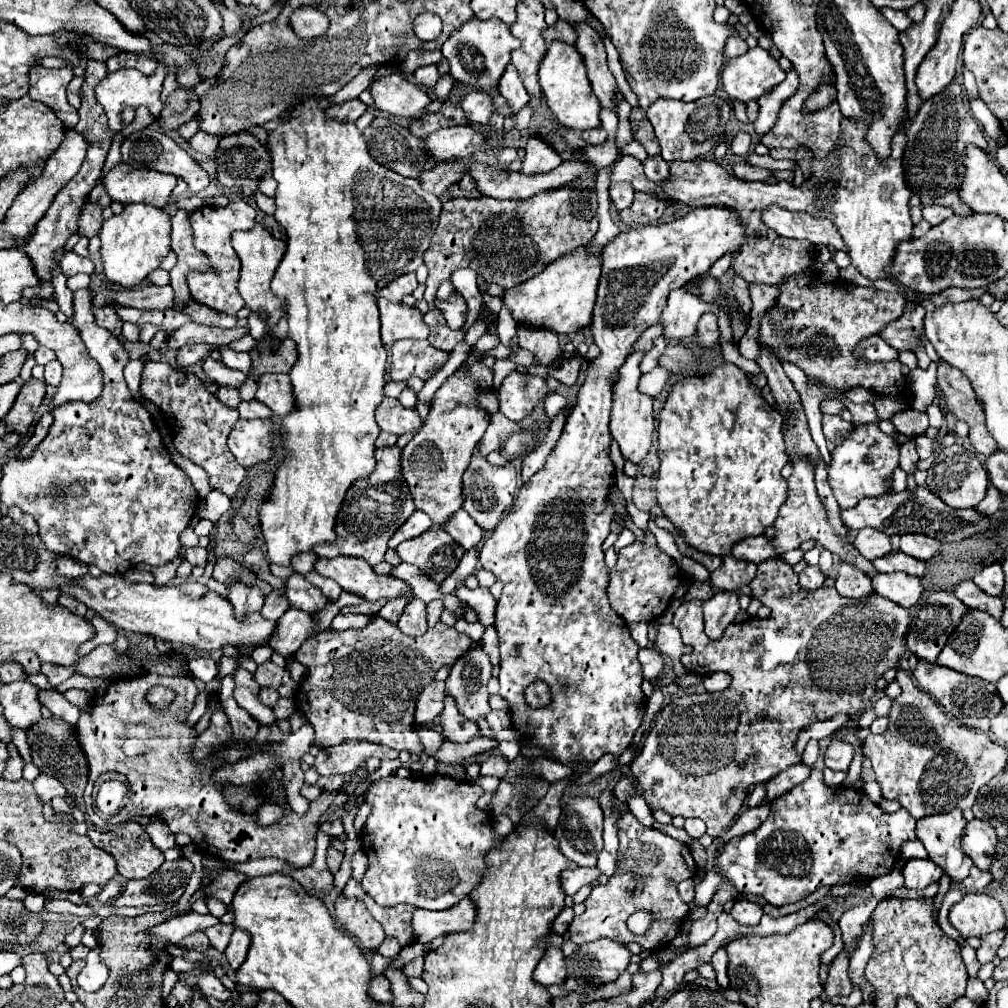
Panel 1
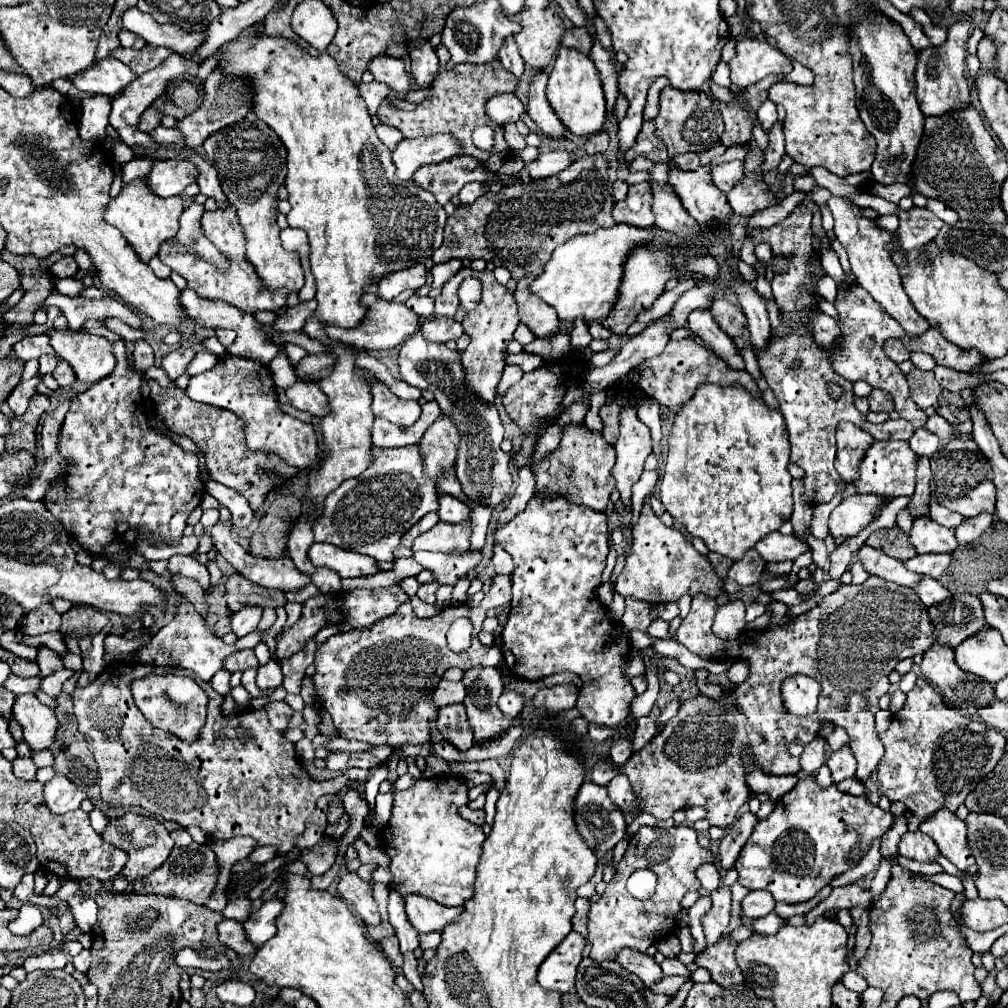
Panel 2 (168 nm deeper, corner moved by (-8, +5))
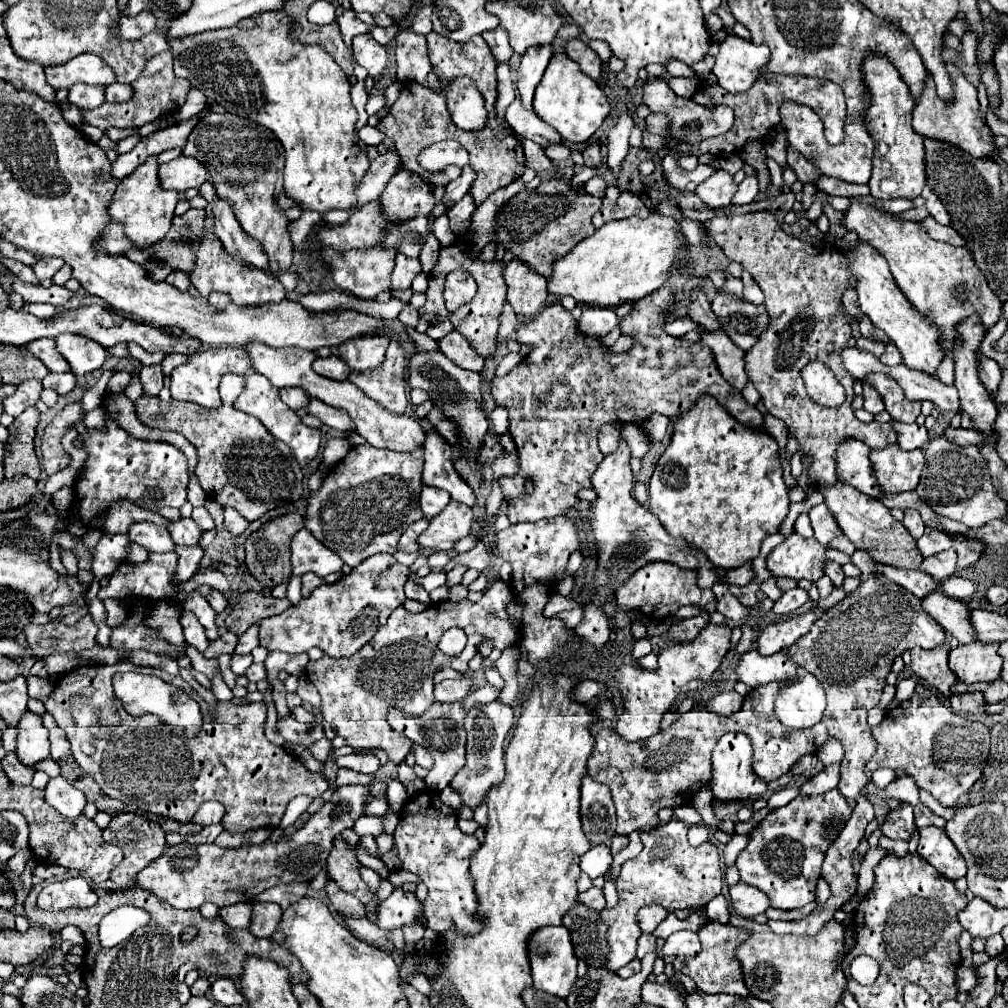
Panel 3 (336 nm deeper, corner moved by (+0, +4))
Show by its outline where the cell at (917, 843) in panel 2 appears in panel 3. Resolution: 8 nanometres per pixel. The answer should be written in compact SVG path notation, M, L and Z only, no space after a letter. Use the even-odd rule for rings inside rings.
M900 803L900 807L890 809L884 815L884 821L880 823L880 829L884 835L892 837L892 839L904 839L908 841L914 829L914 815L912 815L912 805L908 803Z

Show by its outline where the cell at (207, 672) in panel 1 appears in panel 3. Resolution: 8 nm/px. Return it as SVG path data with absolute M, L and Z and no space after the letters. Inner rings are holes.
M236 653L232 655L230 667L232 667L232 671L234 671L236 675L244 675L250 665L252 665L252 657L250 657L250 655L236 655Z

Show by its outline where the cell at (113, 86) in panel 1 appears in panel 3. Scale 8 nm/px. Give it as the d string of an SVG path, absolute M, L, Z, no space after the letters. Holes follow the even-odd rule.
M82 53L64 65L50 65L44 69L46 81L54 89L68 89L74 83L88 83L88 85L110 85L114 83L114 71L100 61L100 57L92 53Z

